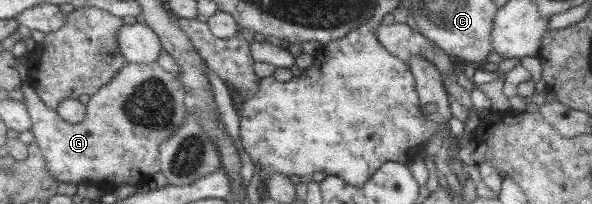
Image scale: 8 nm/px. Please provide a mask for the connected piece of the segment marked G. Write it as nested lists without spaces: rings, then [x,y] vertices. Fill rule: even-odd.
[[[129,62],[115,79],[90,97],[87,103],[87,117],[82,123],[68,123],[58,111],[48,108],[37,88],[32,87],[29,80],[23,82],[22,90],[25,92],[25,102],[32,117],[32,131],[47,159],[53,178],[59,179],[61,183],[110,181],[134,186],[149,181],[151,175],[162,171],[161,145],[185,124],[191,106],[181,79],[177,78],[177,74],[162,69],[157,62],[150,65]]]

